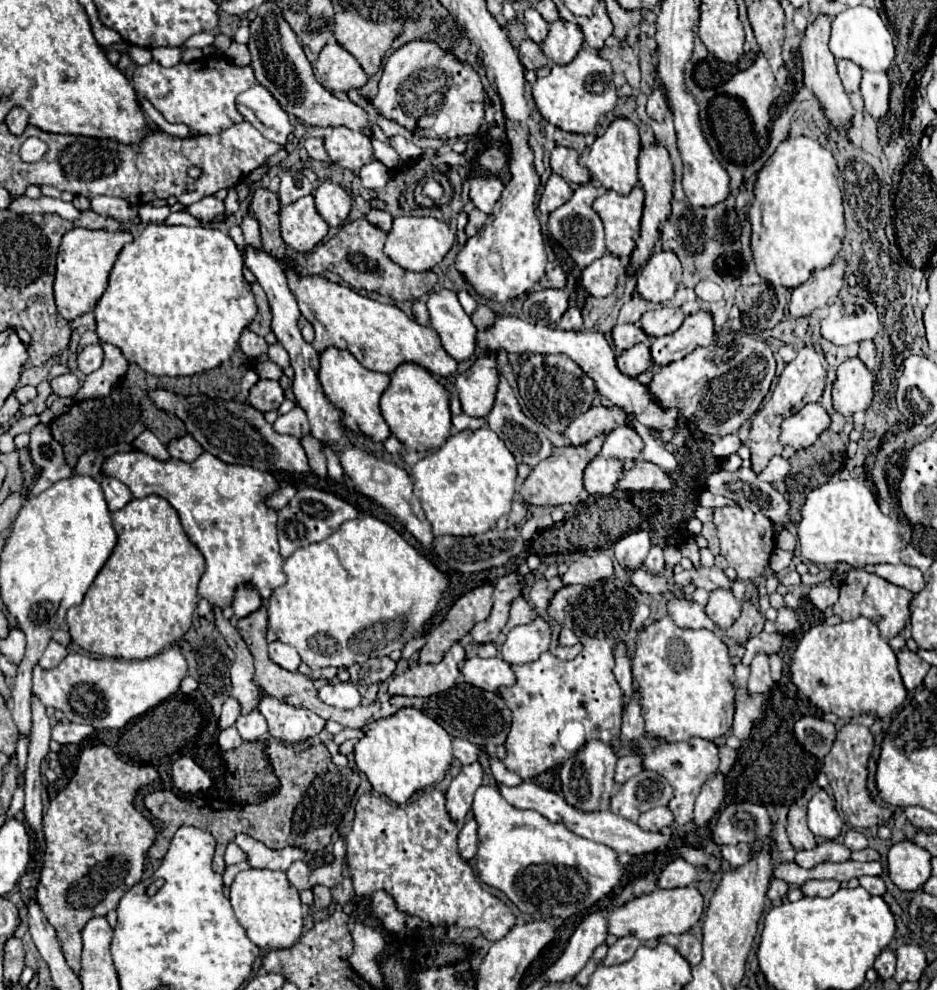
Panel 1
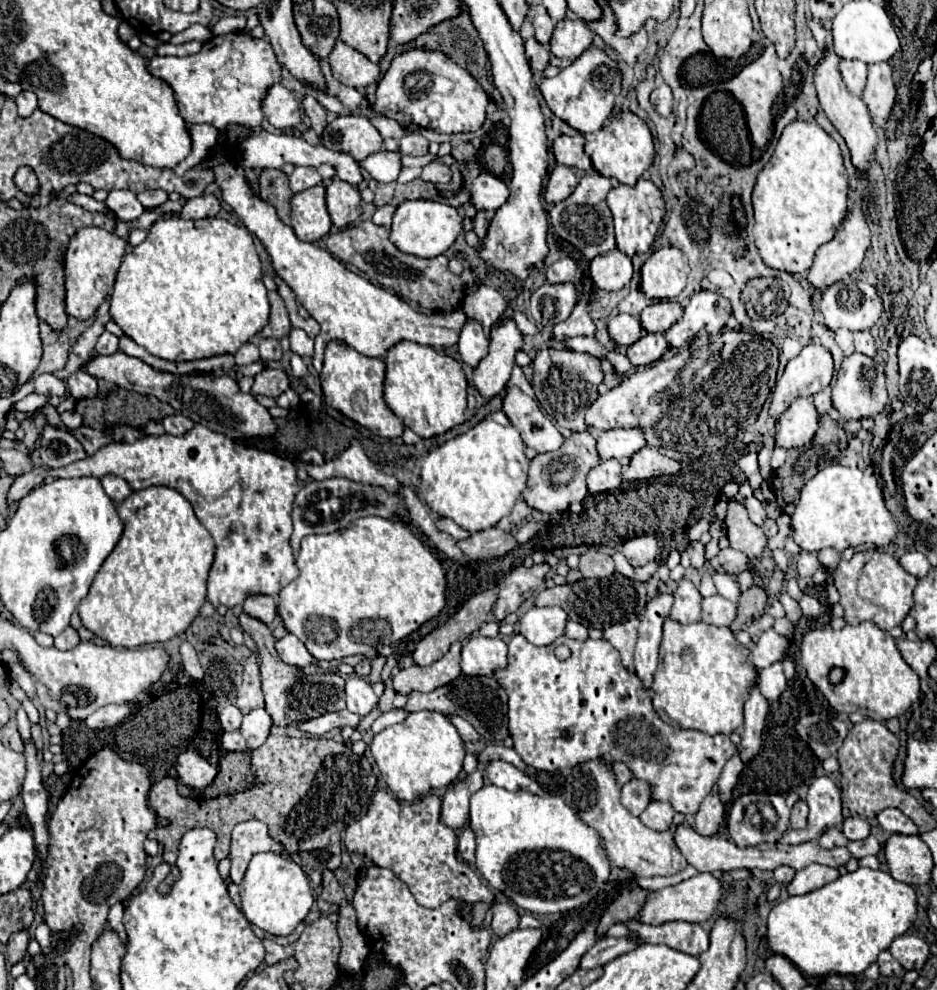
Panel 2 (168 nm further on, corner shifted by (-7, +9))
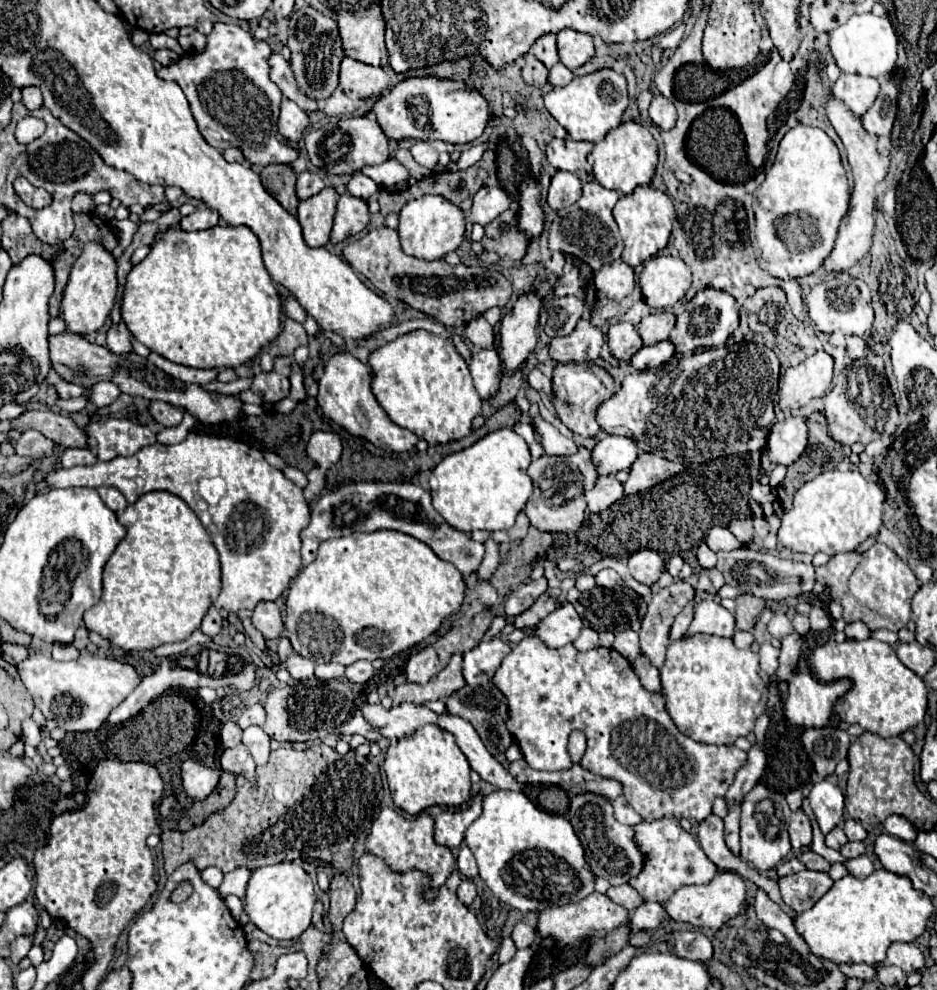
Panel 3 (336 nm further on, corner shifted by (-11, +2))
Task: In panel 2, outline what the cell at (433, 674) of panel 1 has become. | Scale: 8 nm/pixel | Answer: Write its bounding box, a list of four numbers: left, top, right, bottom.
[393,642,461,696]

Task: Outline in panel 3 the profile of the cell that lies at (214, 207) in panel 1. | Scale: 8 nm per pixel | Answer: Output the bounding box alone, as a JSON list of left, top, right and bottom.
[181,207,219,231]

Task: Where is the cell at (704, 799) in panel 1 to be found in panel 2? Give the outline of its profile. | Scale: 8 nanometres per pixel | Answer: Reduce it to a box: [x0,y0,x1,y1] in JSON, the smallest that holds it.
[695,792,725,836]

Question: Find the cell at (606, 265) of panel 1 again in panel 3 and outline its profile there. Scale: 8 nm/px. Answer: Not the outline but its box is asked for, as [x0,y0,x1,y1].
[594,259,636,301]

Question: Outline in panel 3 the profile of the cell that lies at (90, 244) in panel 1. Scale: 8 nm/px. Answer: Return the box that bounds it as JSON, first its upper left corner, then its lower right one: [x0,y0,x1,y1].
[61,243,117,335]

